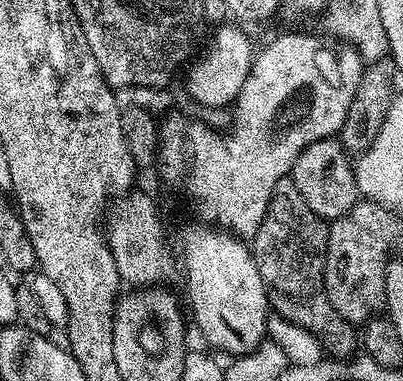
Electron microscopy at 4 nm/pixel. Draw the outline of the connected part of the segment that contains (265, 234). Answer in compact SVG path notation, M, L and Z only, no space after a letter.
M293 178L276 181L264 221L260 221L260 229L252 236L256 269L260 269L260 281L264 281L266 286L266 299L275 314L316 336L327 356L344 359L359 350L360 335L355 324L332 309L326 296L324 269L327 241L327 220L308 209L308 201L300 197Z

